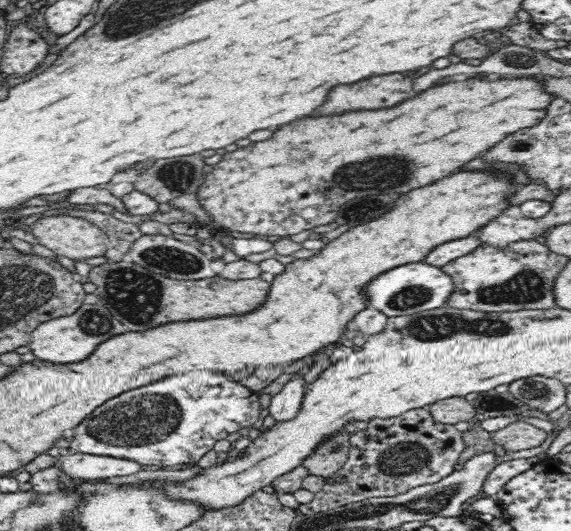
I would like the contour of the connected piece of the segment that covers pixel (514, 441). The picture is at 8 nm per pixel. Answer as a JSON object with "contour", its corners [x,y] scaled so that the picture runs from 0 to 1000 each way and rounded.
{"contour":[[[911,787],[883,808],[858,815],[863,832],[891,849],[919,849],[946,842],[956,831],[960,817]]]}

